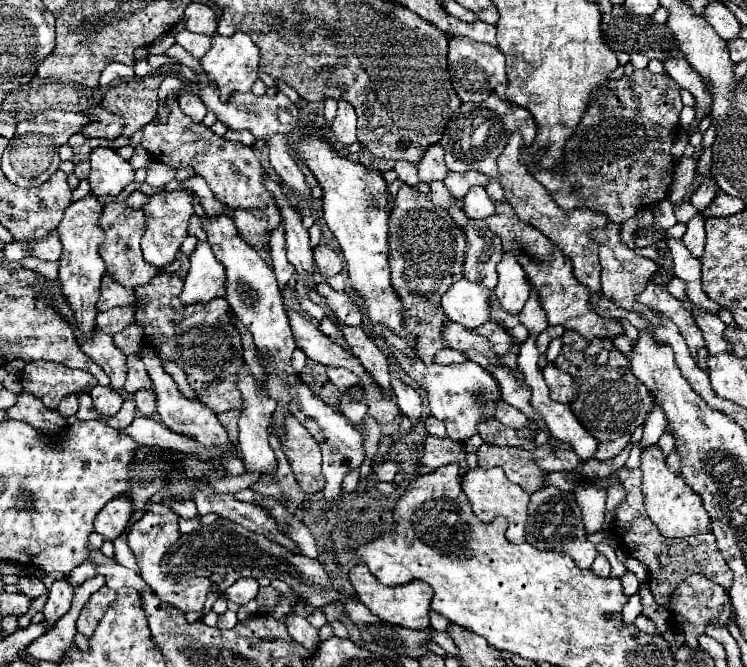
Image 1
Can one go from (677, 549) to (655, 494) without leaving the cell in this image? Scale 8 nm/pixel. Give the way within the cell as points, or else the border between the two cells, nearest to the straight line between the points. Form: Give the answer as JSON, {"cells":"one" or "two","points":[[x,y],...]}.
{"cells":"two","points":[[639,467],[643,472],[641,487],[645,496],[647,515],[658,527],[662,536],[671,539],[682,539],[710,531]]}

